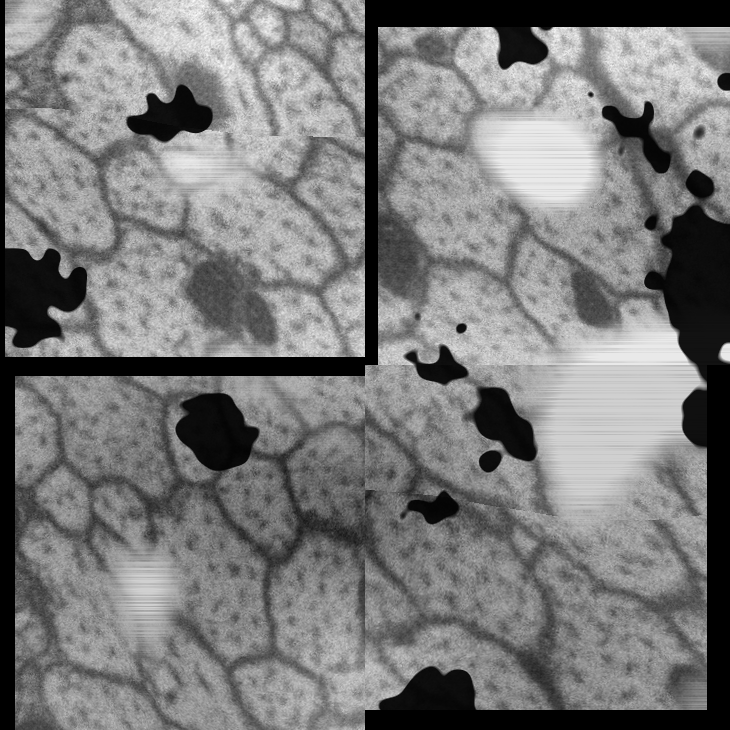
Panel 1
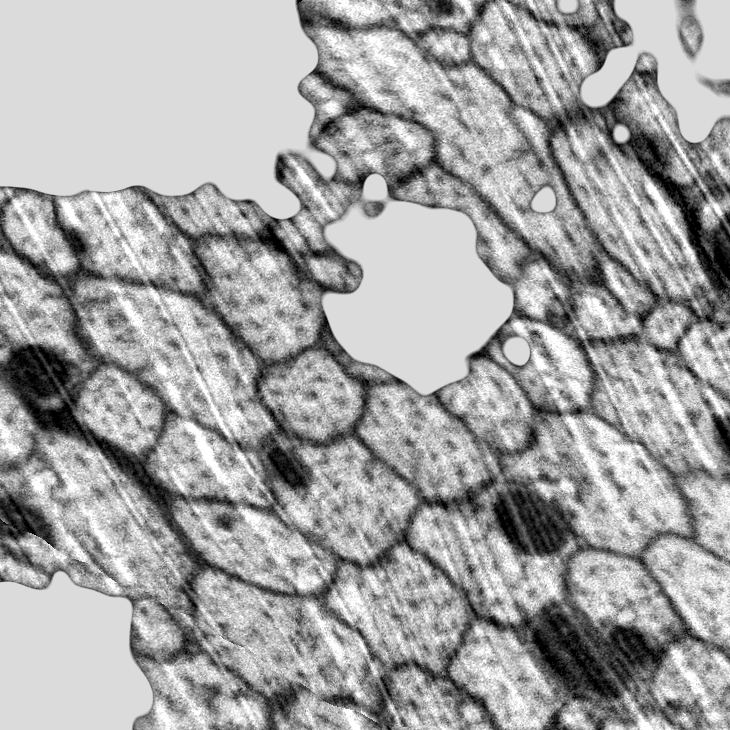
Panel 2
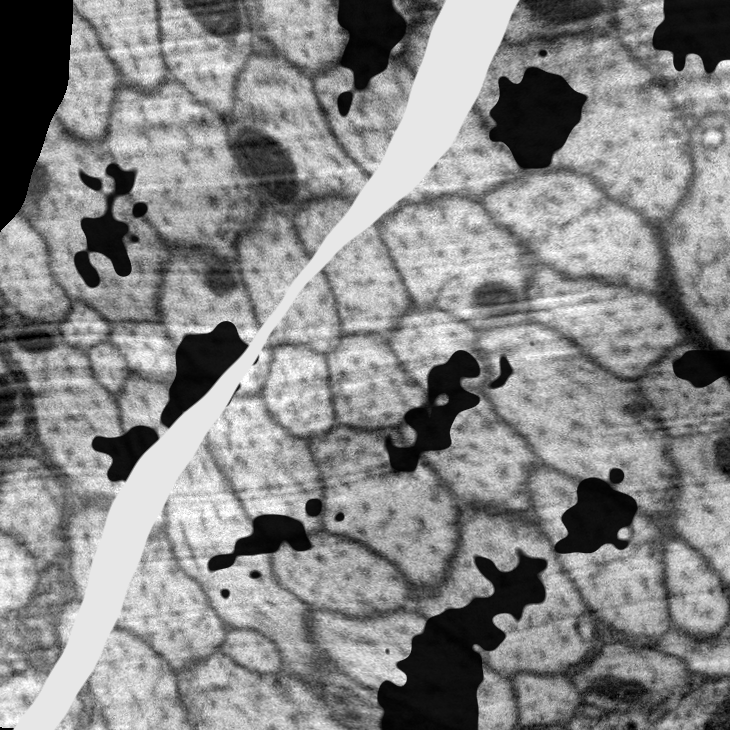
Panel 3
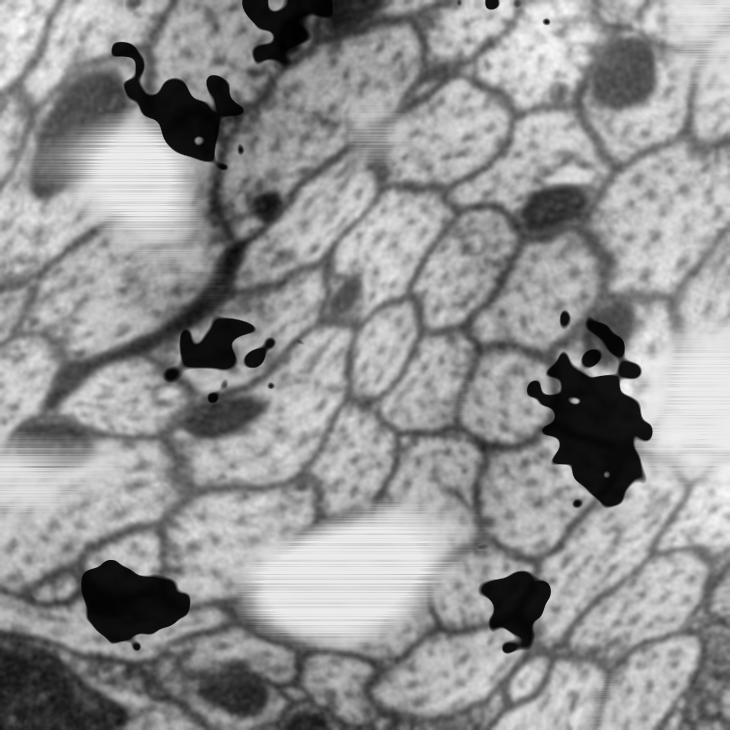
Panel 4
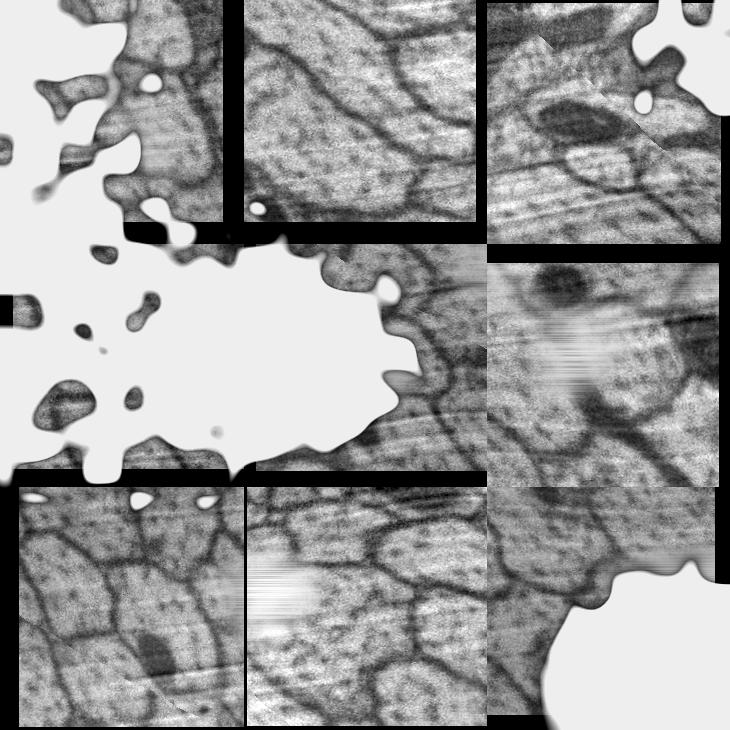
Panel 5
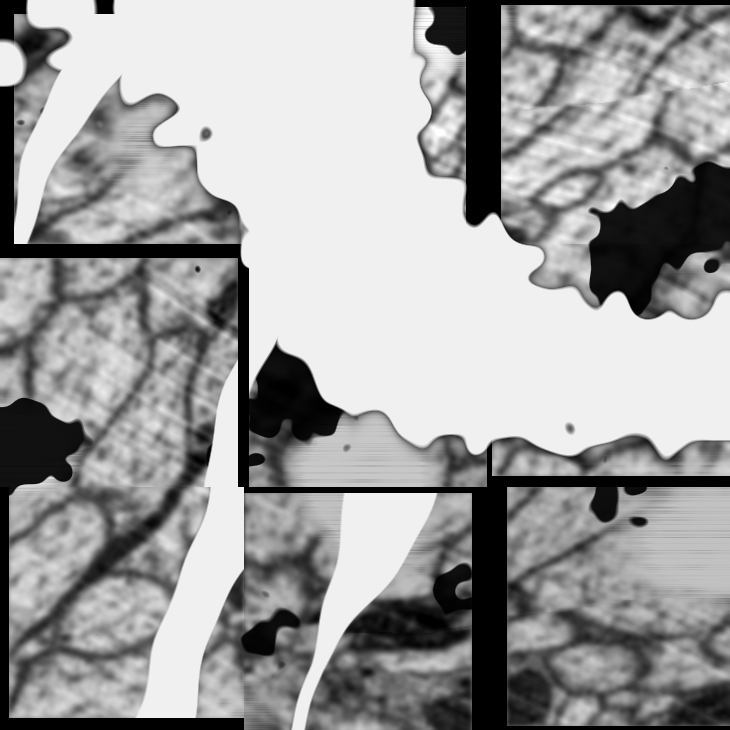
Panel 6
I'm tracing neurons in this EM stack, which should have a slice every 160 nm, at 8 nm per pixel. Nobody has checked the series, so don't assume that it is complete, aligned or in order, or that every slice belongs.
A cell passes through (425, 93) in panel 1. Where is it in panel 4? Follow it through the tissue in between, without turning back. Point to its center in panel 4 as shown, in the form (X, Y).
(380, 351)

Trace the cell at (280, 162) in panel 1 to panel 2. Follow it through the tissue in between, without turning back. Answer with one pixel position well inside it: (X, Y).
(491, 663)

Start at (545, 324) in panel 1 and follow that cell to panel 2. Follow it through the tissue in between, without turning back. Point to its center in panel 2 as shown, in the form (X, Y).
(115, 229)

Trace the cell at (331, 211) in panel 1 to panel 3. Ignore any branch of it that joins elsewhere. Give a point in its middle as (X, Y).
(375, 111)

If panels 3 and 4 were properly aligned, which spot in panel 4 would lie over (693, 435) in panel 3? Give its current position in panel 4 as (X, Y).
(108, 440)

